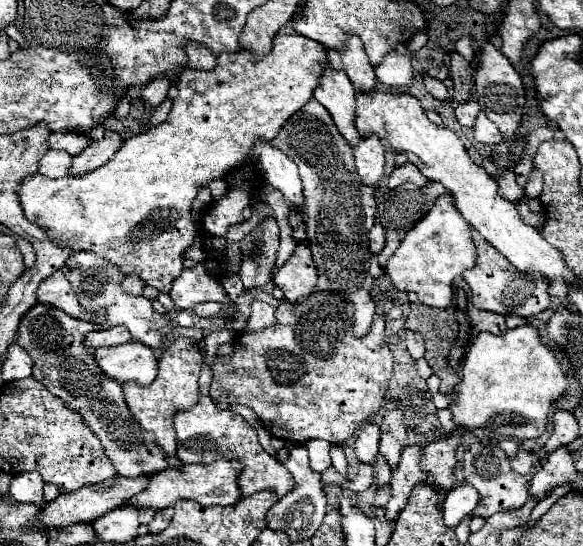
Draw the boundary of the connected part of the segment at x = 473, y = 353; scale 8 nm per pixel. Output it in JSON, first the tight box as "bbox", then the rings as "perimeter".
{"bbox":[449,323,567,441],"perimeter":[[[525,323],[515,329],[505,331],[501,335],[479,333],[467,353],[467,359],[463,365],[463,381],[459,385],[455,385],[455,389],[457,389],[457,405],[449,407],[453,413],[455,425],[463,425],[467,429],[489,427],[497,435],[509,435],[509,437],[523,441],[523,439],[537,439],[545,431],[547,409],[561,395],[565,395],[567,375],[561,369],[561,363],[557,361],[555,351],[549,349],[541,341],[537,327],[531,323]]]}

